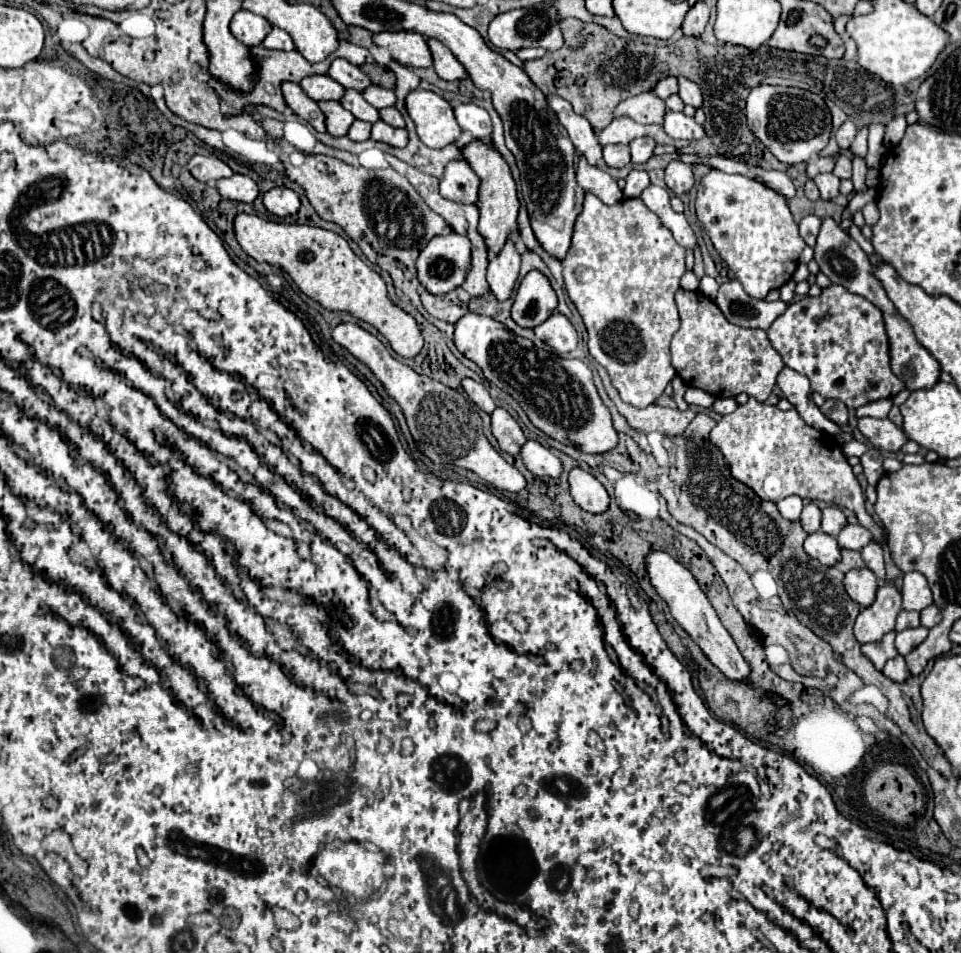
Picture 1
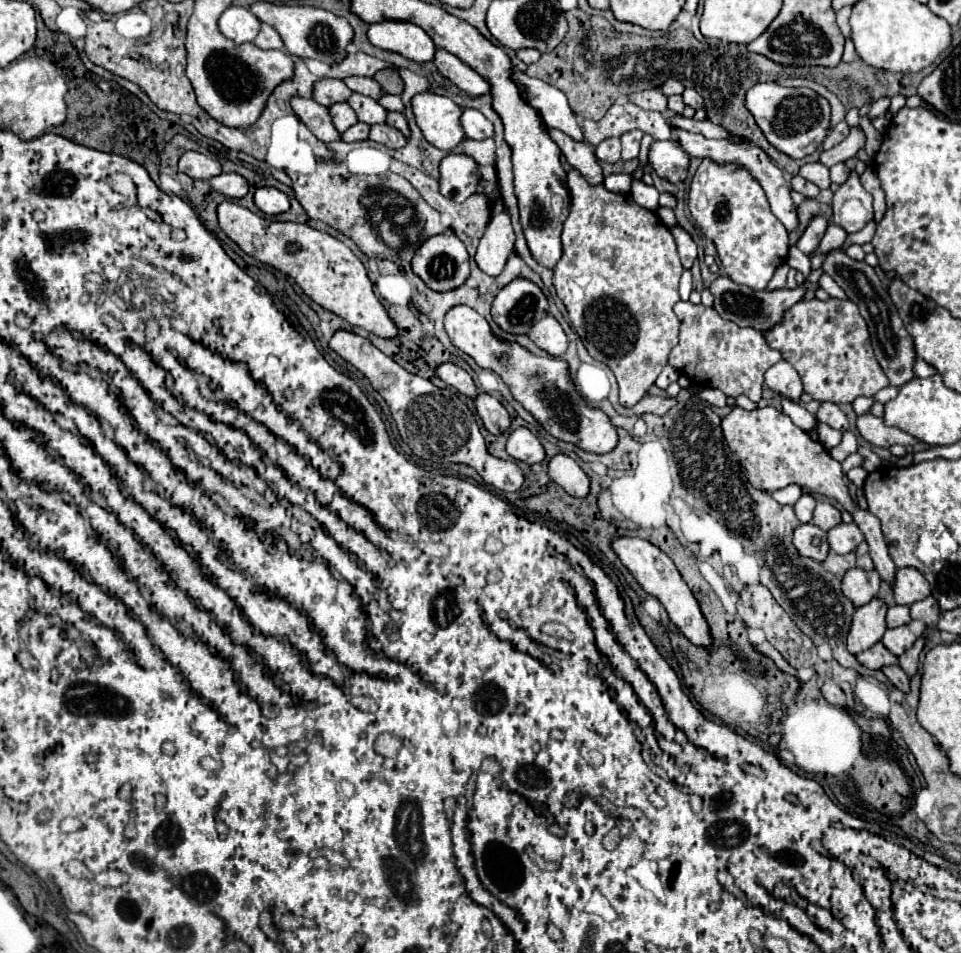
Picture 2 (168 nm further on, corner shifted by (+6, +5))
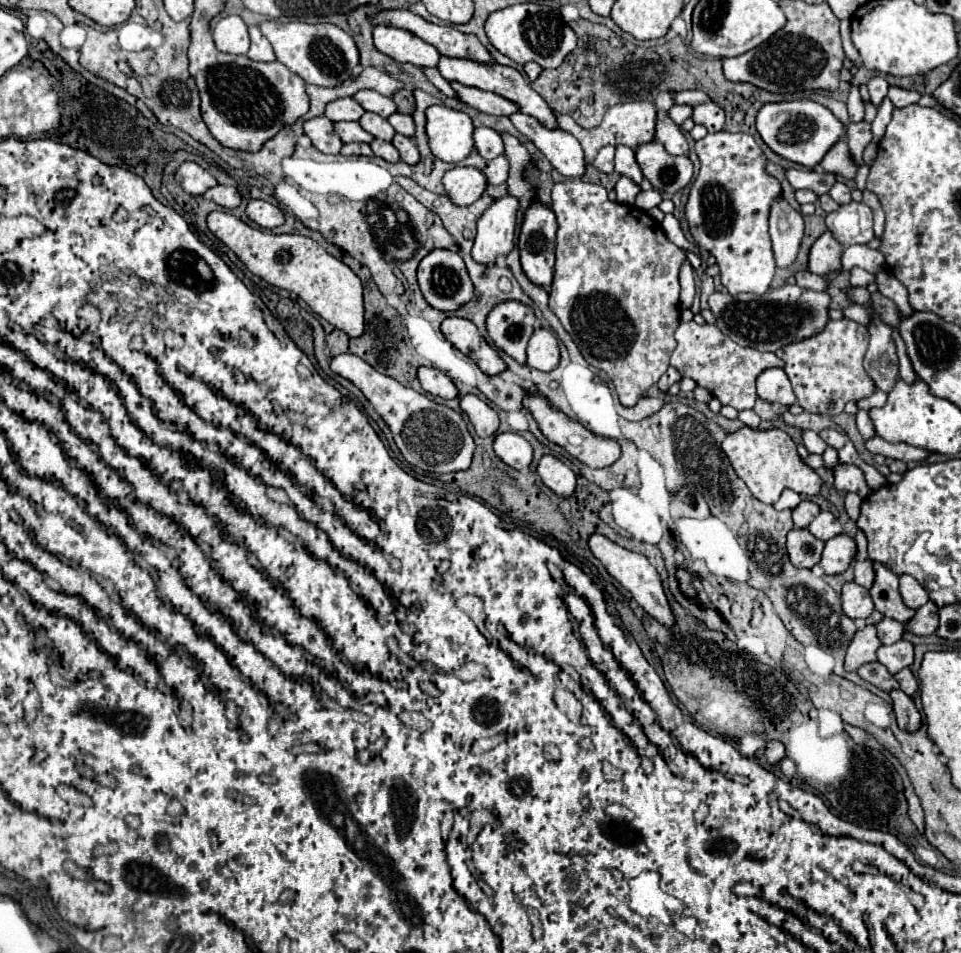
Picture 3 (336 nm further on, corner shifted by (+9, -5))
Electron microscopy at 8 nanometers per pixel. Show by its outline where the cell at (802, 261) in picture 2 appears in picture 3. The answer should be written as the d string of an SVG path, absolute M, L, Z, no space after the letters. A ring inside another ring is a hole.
M809 271L797 273L795 279L797 279L797 283L799 283L801 287L811 289L811 291L825 291L825 289L829 287L829 281L827 281L827 279L819 277L819 275L813 275L813 273L809 273Z

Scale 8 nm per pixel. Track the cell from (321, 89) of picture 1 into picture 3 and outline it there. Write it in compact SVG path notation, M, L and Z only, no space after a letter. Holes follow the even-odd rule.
M337 99L325 109L325 117L331 121L359 121L365 109L355 99Z

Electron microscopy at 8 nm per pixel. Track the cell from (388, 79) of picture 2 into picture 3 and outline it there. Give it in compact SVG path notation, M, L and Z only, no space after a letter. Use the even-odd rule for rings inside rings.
M407 89L397 91L397 95L393 95L393 101L395 101L399 113L409 113L409 115L411 115L411 113L415 111L415 97L413 97L413 93L407 91Z

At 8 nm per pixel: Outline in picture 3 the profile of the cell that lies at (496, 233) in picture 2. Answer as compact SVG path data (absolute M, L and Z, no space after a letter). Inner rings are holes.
M505 195L495 199L489 209L477 221L477 237L473 245L473 259L483 265L495 263L497 255L507 255L515 243L519 199Z

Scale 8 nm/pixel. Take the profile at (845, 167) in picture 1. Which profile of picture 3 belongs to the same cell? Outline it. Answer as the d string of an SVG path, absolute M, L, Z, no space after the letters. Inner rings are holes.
M835 183L829 191L829 195L839 203L839 205L845 205L845 203L851 203L851 191L845 183Z

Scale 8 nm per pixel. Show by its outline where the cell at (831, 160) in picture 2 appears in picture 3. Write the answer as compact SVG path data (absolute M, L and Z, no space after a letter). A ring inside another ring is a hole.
M859 121L859 123L849 123L847 125L847 143L849 143L849 149L851 149L851 155L853 159L861 165L861 155L863 155L863 149L871 143L873 135L871 135L871 123L867 121Z

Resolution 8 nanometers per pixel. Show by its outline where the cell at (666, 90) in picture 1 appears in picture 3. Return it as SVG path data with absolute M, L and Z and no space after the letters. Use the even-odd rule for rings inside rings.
M679 91L679 93L675 93L675 103L679 103L679 105L695 107L695 105L709 103L709 101L711 101L709 95L703 91Z

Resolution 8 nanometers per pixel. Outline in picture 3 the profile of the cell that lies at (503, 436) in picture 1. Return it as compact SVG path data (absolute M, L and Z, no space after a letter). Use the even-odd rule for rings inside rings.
M463 395L461 409L463 409L463 413L467 413L467 417L479 437L495 435L495 431L499 427L499 417L485 401L481 401L477 395Z

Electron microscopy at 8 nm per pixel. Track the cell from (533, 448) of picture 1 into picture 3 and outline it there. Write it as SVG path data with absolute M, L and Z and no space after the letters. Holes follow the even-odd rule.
M513 431L497 433L493 449L495 449L497 457L513 469L529 467L529 463L533 459L533 449L531 449L529 441L525 441L521 435L517 435Z

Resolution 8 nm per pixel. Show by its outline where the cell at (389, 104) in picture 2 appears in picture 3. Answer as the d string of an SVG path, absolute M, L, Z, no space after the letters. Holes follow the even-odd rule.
M395 113L387 119L393 129L405 137L413 137L415 135L415 123L413 123L413 117L411 115L403 115L403 113Z

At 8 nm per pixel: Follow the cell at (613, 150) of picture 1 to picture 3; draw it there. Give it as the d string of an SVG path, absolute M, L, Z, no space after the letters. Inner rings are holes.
M603 147L603 149L597 153L593 165L595 165L599 171L603 171L603 173L611 173L611 171L613 171L613 155L615 155L615 147Z

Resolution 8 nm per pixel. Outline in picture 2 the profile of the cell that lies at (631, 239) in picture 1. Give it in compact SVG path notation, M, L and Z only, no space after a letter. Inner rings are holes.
M576 169L568 173L566 185L572 205L564 221L562 257L554 267L554 287L590 357L614 371L620 387L620 403L632 407L654 385L668 363L670 351L678 343L678 317L674 315L674 305L680 299L678 281L682 263L668 227L656 213L640 207L630 193L610 193L604 185L588 185Z

